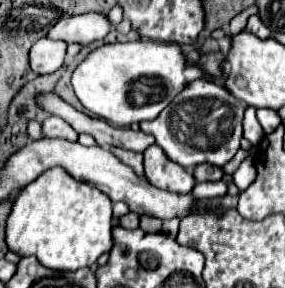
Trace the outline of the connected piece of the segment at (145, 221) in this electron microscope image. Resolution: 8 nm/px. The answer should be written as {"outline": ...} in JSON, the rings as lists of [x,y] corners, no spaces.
{"outline":[[[141,214],[139,216],[139,228],[145,232],[161,232],[161,220],[147,216],[147,214]]]}

